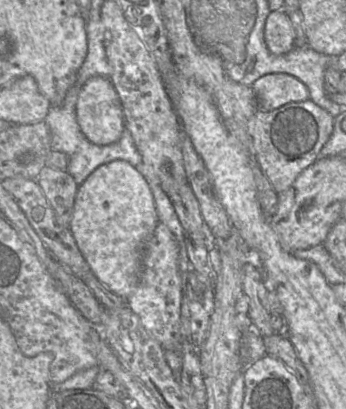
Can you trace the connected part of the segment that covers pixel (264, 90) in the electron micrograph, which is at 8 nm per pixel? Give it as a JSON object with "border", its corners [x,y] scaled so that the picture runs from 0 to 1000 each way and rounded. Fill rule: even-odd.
{"border":[[[827,178],[754,186],[728,205],[746,269],[786,271],[838,249],[896,242],[887,210],[855,188]]]}

